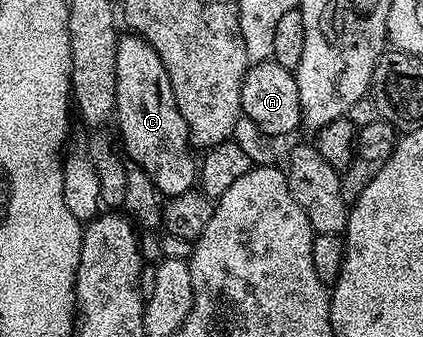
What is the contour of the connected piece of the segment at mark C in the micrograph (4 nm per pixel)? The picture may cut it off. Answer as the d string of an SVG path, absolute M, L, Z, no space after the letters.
M128 32L125 35L125 38L123 35L116 44L114 122L120 125L118 138L122 143L123 153L130 159L131 165L146 172L161 196L173 198L193 189L198 182L198 162L195 157L192 159L191 152L193 153L193 151L190 149L188 141L186 120L182 120L182 112L178 112L178 104L174 100L174 92L170 88L170 76L166 76L166 68L158 56L158 52L154 52L154 48L150 48L148 41L141 38L139 34Z

